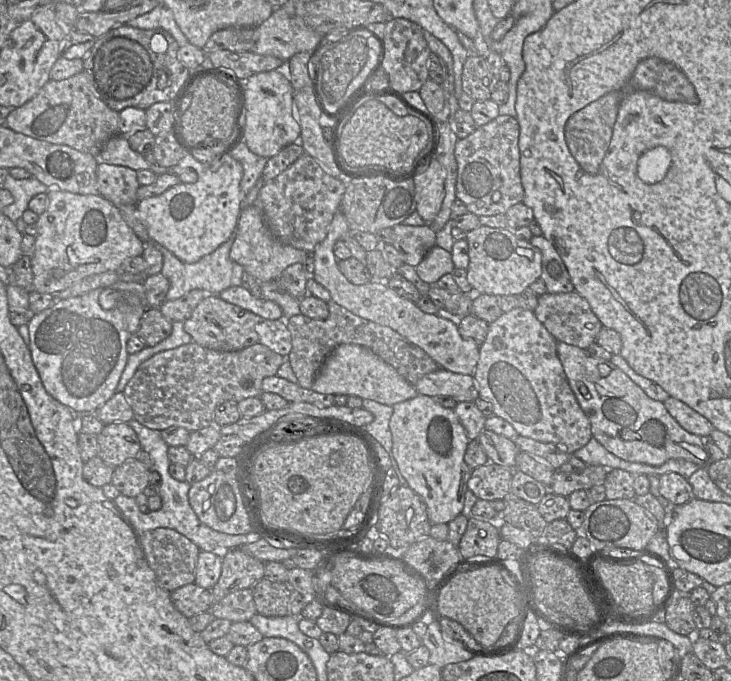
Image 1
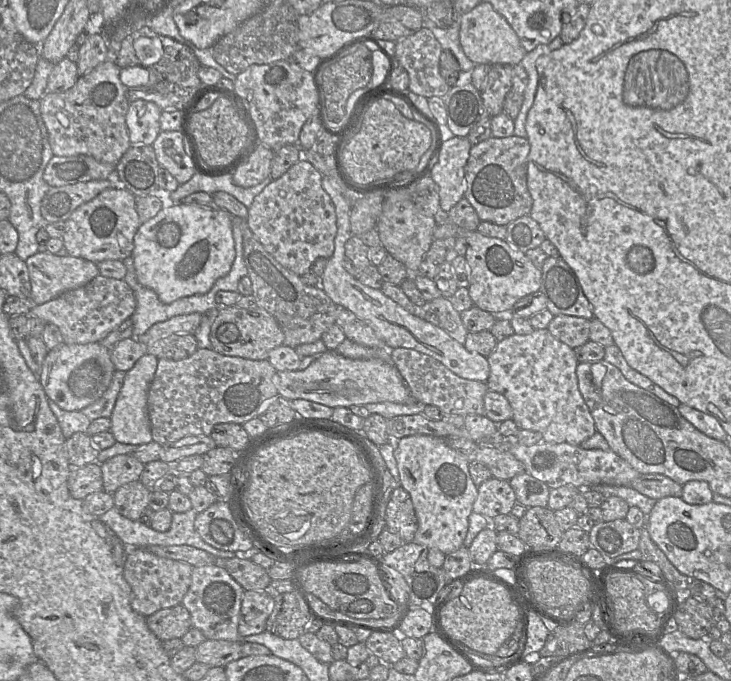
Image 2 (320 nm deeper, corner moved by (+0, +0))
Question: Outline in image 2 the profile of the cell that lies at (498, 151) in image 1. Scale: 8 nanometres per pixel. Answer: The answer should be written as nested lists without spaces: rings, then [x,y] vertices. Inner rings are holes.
[[[512,135],[490,138],[473,145],[465,166],[466,198],[481,221],[507,226],[529,215],[532,197],[527,186],[527,157],[530,144],[527,138]]]

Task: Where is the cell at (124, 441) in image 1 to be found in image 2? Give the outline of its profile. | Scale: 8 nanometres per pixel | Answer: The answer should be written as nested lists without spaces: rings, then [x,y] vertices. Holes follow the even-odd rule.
[[[132,454],[116,455],[101,464],[103,490],[113,494],[119,487],[139,481],[145,464]]]

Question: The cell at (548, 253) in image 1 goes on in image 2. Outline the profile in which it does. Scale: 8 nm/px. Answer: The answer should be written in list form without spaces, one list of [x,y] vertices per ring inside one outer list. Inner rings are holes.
[[[548,256],[542,267],[540,292],[553,314],[594,318],[592,305],[583,293],[572,268],[561,258]]]

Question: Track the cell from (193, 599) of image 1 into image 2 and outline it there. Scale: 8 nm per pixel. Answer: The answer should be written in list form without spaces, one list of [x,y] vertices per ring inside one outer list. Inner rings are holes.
[[[180,603],[146,617],[149,630],[162,642],[182,638],[191,628],[189,611]]]

